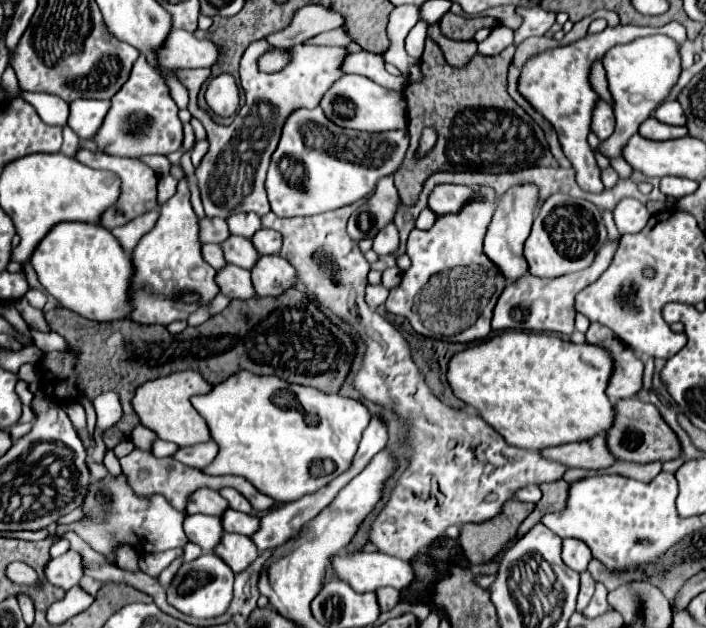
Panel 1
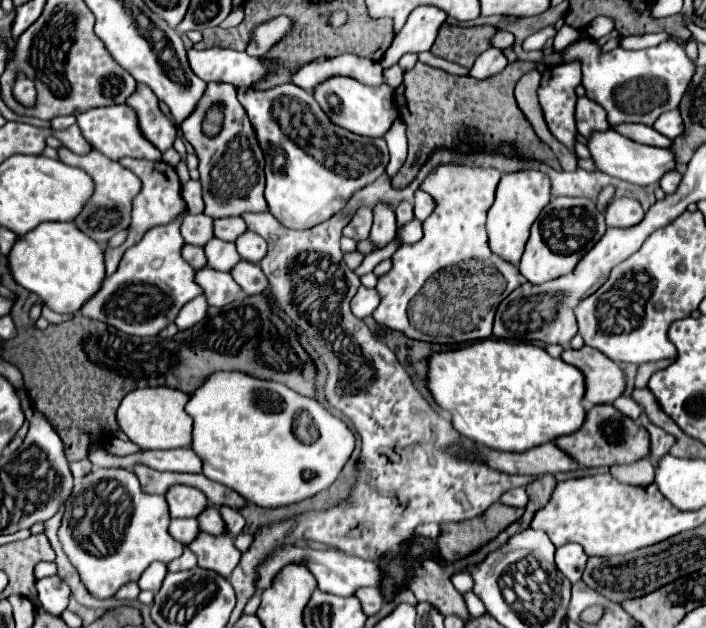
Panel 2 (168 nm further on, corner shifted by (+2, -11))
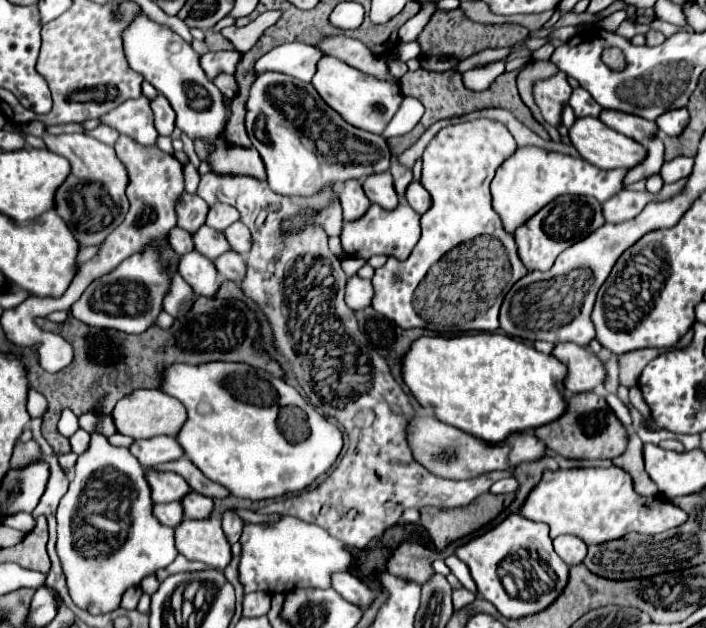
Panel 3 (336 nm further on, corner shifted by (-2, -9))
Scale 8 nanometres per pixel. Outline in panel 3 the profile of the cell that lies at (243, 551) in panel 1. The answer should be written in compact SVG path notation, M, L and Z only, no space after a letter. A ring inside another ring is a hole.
M219 516L181 522L181 526L175 528L175 546L185 558L199 560L217 570L225 570L233 558Z

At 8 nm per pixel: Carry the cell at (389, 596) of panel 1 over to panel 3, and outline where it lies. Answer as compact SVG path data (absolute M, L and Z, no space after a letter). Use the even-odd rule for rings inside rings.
M335 574L333 576L333 588L349 602L353 602L359 608L369 608L375 600L375 594L369 590L367 584L363 584L353 574Z

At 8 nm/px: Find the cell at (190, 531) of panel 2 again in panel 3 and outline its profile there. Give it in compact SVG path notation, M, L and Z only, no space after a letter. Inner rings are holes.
M171 502L171 504L155 504L153 506L153 514L159 518L161 524L175 528L183 522L183 506L179 502Z

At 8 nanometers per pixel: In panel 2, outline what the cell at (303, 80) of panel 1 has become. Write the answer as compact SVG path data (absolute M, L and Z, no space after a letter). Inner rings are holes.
M211 82L199 100L193 116L181 124L183 138L195 148L199 158L199 172L203 184L205 214L211 218L221 216L241 216L243 212L263 212L267 202L263 198L265 174L263 174L263 152L255 138L255 132L249 124L249 118L237 100L237 88L223 82ZM213 104L223 104L223 126L217 136L205 136L201 132L201 122Z

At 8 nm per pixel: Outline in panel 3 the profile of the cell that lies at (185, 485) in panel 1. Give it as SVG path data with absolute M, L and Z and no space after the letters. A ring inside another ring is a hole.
M181 458L177 462L169 462L169 464L161 464L161 466L153 466L151 470L155 470L155 472L175 472L175 474L183 476L195 492L199 492L203 496L209 496L209 498L227 498L227 496L231 496L231 492L227 488L223 488L221 484L211 482L209 478L205 478L203 472L193 462L189 462L187 458Z

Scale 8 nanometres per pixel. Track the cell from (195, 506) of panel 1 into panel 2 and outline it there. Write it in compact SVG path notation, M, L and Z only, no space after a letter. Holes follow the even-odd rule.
M175 484L175 488L169 488L165 500L169 504L171 518L195 518L209 504L205 494L201 494L197 488L189 488L183 484L181 486Z

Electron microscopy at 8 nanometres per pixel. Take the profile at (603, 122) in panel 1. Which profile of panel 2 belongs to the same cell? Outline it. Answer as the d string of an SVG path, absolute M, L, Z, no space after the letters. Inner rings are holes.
M585 96L577 98L575 122L577 122L577 132L583 136L589 136L593 130L607 130L609 128L605 110Z

